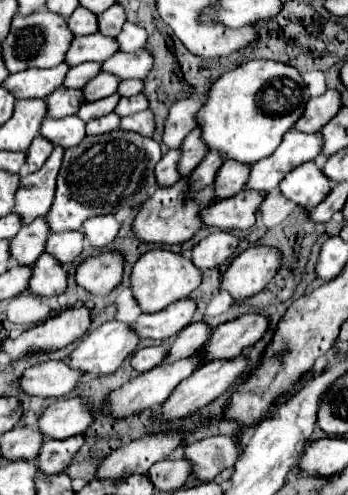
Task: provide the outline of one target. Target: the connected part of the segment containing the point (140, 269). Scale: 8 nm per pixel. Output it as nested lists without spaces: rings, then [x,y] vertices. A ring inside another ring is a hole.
[[[154,248],[138,258],[138,262],[132,268],[130,274],[130,286],[134,300],[142,308],[142,312],[160,312],[166,306],[170,306],[176,300],[184,300],[192,290],[200,286],[202,274],[200,270],[192,264],[190,258],[164,250],[164,248]]]

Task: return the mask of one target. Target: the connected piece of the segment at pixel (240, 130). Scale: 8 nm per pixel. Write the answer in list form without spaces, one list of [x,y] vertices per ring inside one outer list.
[[[250,60],[214,80],[194,120],[208,150],[218,150],[228,160],[250,166],[278,148],[282,136],[302,116],[306,102],[306,84],[296,68],[272,60]]]

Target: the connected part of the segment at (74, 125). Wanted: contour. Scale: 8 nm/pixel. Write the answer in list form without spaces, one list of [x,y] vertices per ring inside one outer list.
[[[68,116],[68,118],[46,118],[40,128],[40,136],[50,140],[54,146],[70,148],[74,144],[80,144],[84,138],[84,122],[78,116]]]

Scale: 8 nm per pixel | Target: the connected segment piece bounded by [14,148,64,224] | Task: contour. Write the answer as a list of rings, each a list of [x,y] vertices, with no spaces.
[[[54,148],[50,158],[38,172],[20,178],[14,214],[18,214],[24,224],[30,224],[34,218],[48,214],[54,200],[56,176],[62,164],[62,154],[62,148]]]

